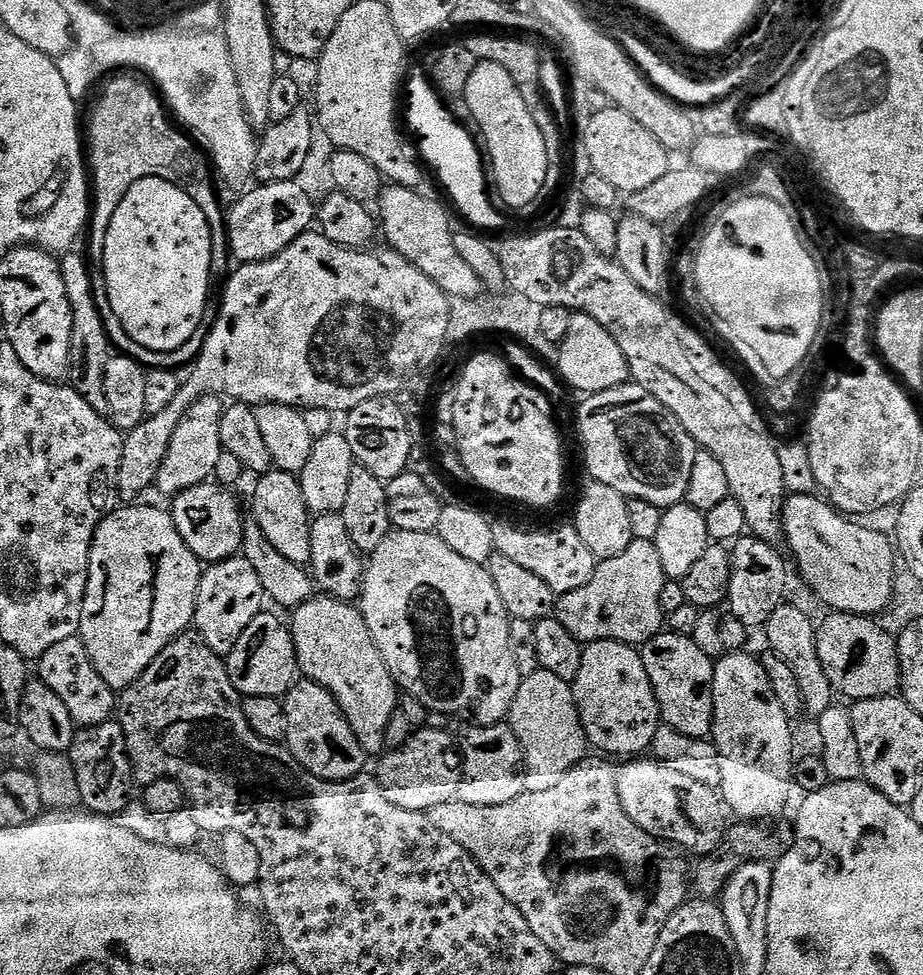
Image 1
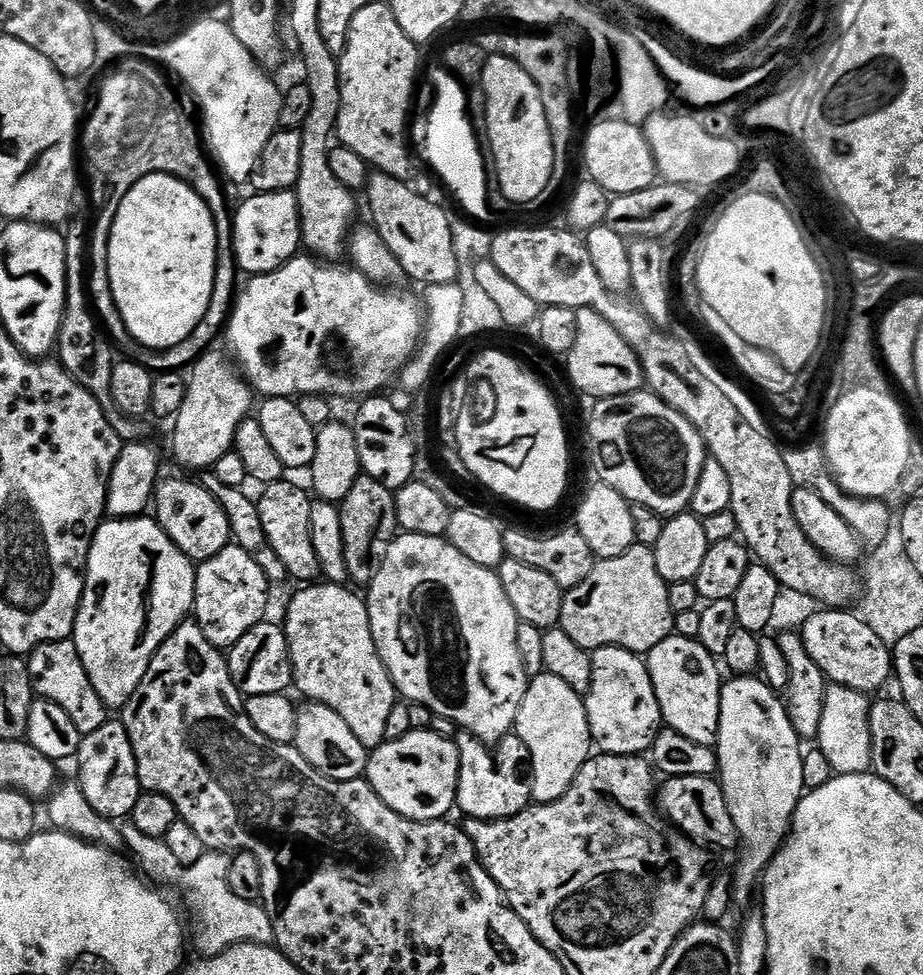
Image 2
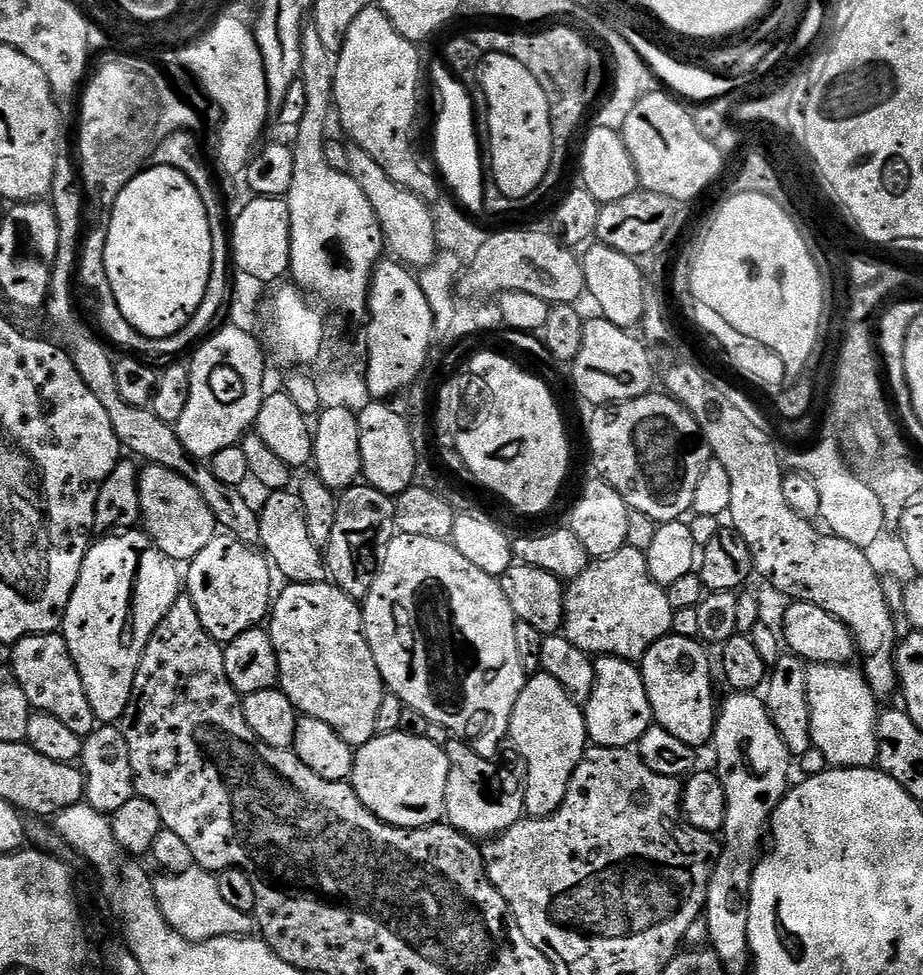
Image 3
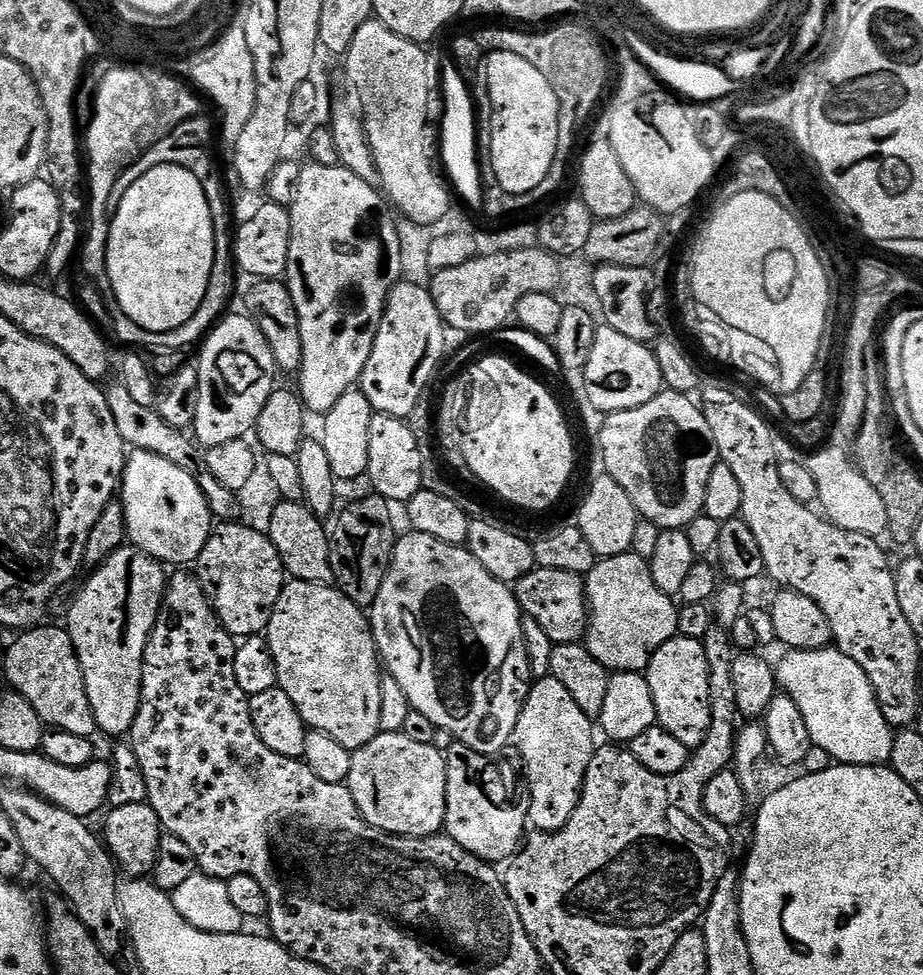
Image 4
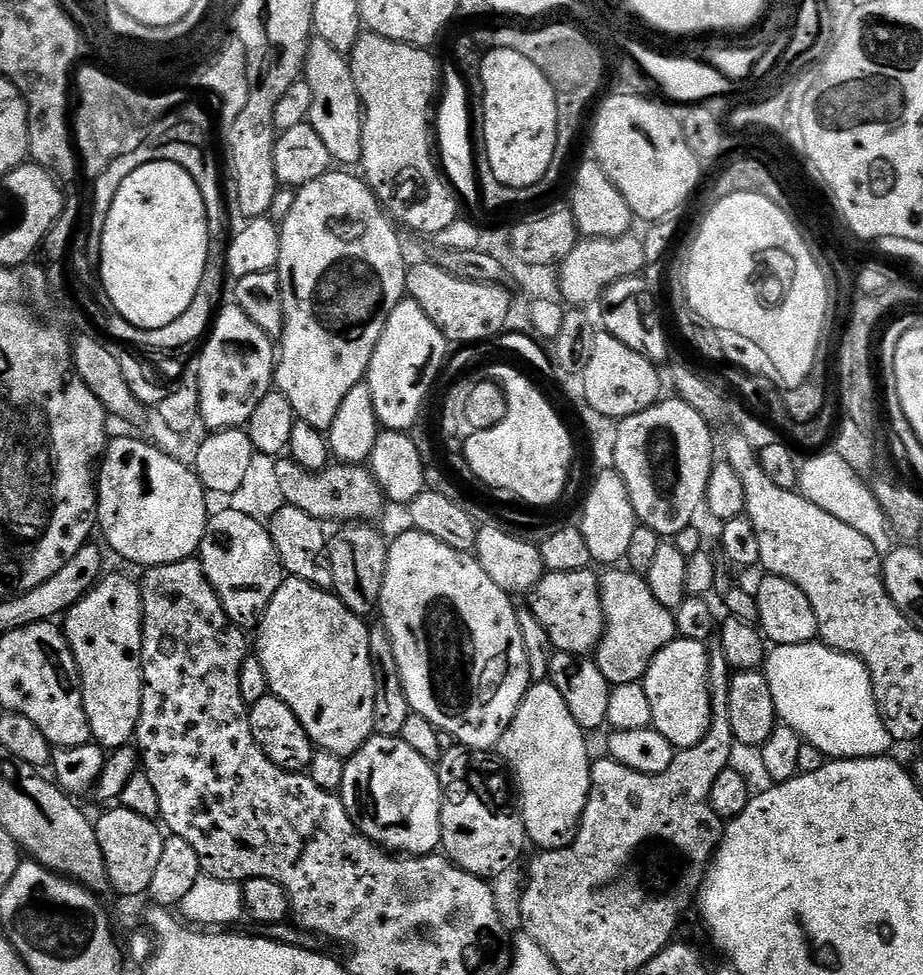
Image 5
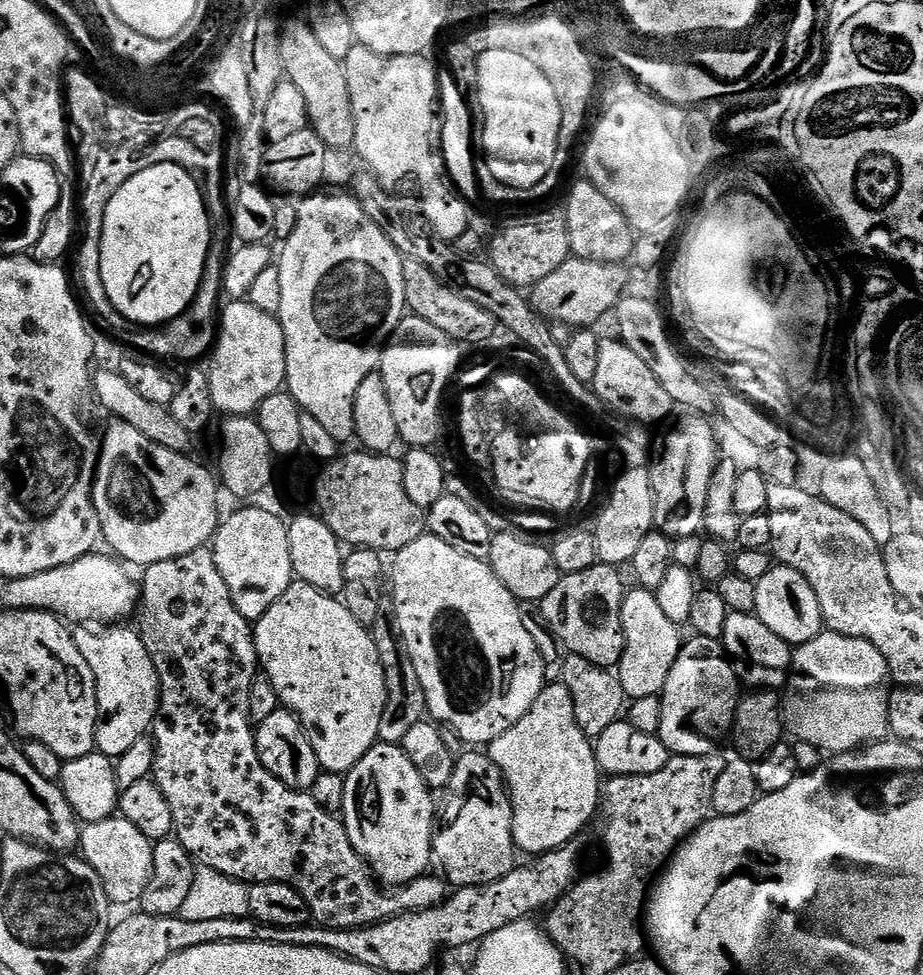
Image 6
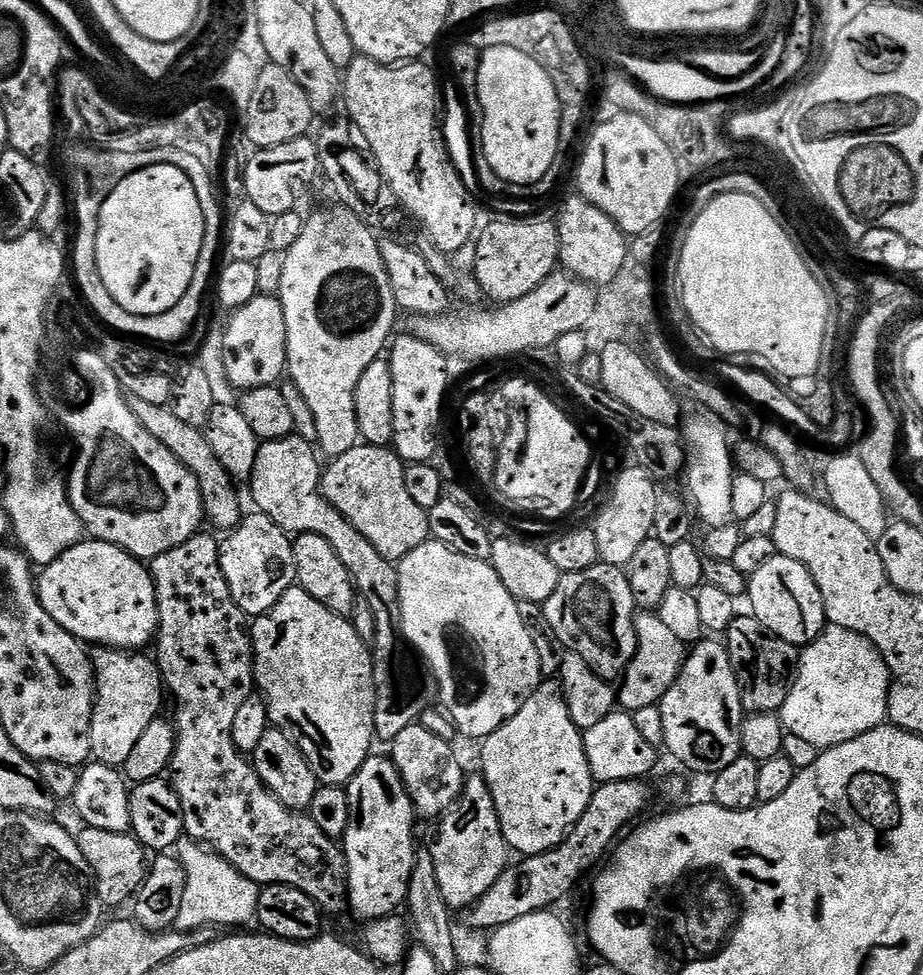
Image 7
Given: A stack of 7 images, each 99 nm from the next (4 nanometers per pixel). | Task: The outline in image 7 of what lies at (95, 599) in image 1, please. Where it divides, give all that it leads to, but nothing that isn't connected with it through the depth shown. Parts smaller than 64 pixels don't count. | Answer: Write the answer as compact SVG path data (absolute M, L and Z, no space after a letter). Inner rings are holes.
M97 647L91 653L92 671L96 678L94 689L94 703L92 706L92 755L101 764L123 766L126 758L134 751L134 745L146 726L154 722L160 715L160 703L165 703L166 689L164 680L160 676L160 667L156 665L151 655L140 656L139 651L117 650L114 648Z

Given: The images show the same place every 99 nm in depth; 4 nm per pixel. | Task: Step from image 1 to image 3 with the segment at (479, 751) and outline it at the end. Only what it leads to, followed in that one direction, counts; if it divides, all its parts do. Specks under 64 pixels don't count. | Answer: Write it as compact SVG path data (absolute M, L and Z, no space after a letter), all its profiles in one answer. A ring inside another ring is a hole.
M464 742L447 745L448 757L452 765L446 786L444 810L447 823L463 832L469 838L476 836L496 836L513 828L525 815L523 779L515 780L512 776L503 776L487 755L481 754L475 747L467 748Z

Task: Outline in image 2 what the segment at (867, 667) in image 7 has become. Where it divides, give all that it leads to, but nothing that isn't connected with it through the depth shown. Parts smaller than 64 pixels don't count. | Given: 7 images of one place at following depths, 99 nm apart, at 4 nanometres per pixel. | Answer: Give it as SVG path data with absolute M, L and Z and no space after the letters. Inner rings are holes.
M832 684L824 695L822 722L820 723L820 752L835 775L862 774L872 768L872 739L868 709L870 700L858 690L850 690L841 684Z

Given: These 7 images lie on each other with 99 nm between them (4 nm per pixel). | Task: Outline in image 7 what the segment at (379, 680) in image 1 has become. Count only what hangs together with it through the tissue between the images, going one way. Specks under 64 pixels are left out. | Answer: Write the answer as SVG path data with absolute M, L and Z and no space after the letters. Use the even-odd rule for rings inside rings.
M293 586L290 590L286 590L286 594L282 594L282 598L278 598L278 602L269 612L255 617L251 621L250 631L252 634L252 655L254 657L254 684L264 701L264 705L268 708L269 725L274 728L281 728L290 739L295 740L297 746L302 750L306 762L310 762L317 781L321 785L347 785L348 781L354 778L354 774L358 774L360 767L368 761L369 755L373 751L372 742L374 743L376 735L376 665L370 648L363 644L349 617L334 614L334 610L322 606L322 602L318 602L318 598L310 598L310 594L306 594L306 590L299 586Z

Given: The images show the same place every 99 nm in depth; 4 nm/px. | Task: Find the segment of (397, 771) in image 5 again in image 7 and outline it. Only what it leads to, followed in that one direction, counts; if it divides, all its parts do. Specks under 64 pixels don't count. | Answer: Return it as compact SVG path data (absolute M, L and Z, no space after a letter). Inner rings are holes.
M377 754L369 755L368 761L363 764L358 770L358 774L354 774L354 778L348 781L346 791L348 794L348 805L350 806L350 822L346 826L346 834L342 841L344 849L344 857L348 863L348 908L350 912L360 919L360 922L367 922L369 920L377 920L383 916L391 916L397 910L405 907L408 899L408 887L410 886L410 874L414 874L414 866L416 865L416 849L418 841L416 841L416 820L418 821L418 813L410 794L404 789L404 783L400 777L400 771L396 769L396 763L392 761L387 755L376 756Z

